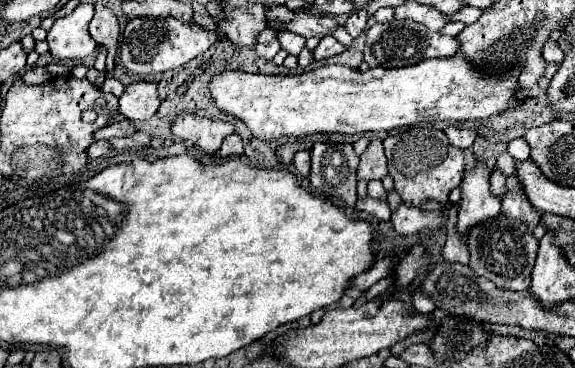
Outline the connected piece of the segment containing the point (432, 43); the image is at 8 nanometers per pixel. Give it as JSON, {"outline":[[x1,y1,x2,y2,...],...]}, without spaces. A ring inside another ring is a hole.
{"outline":[[392,19,388,23,376,23,368,29,364,61,368,67,404,67,432,57,452,57,454,53,458,53,458,49,458,37,442,35,440,31,428,31,424,25,412,19]]}

